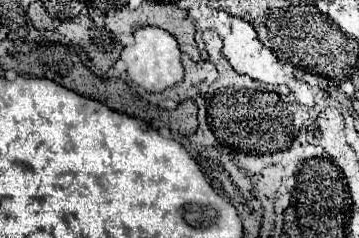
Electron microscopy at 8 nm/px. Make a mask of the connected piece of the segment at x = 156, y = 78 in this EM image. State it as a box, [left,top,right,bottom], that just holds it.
[120,28,184,92]

